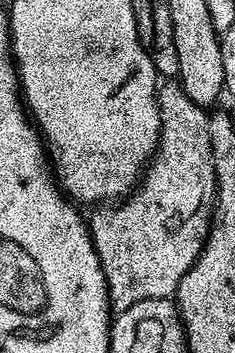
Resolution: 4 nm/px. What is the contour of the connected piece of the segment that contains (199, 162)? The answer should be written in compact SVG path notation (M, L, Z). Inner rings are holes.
M179 84L161 85L158 97L160 143L156 146L156 153L148 163L138 188L119 204L97 209L100 211L90 218L92 243L98 252L98 260L108 285L108 305L116 312L130 308L130 304L138 304L138 300L172 298L175 295L178 284L186 272L190 272L202 252L216 209L216 177L210 156L210 132L205 107L194 104Z

